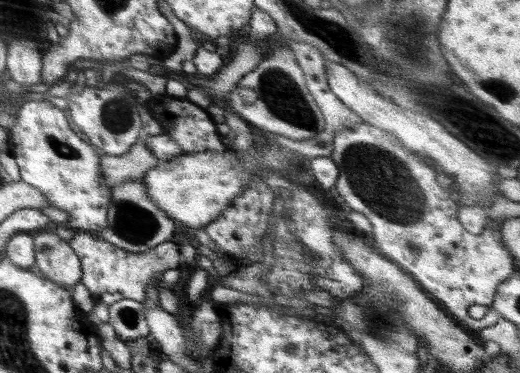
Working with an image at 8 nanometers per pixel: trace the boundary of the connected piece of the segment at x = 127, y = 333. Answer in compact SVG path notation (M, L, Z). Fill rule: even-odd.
M123 298L109 305L109 321L120 340L146 337L149 326L145 319L145 305L137 300Z

